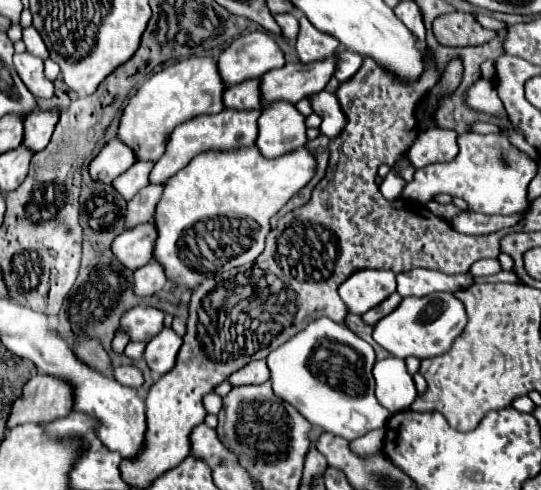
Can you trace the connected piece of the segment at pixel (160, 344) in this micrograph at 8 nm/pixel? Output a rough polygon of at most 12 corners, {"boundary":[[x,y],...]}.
{"boundary":[[165,325],[147,343],[151,371],[167,373],[183,339]]}

